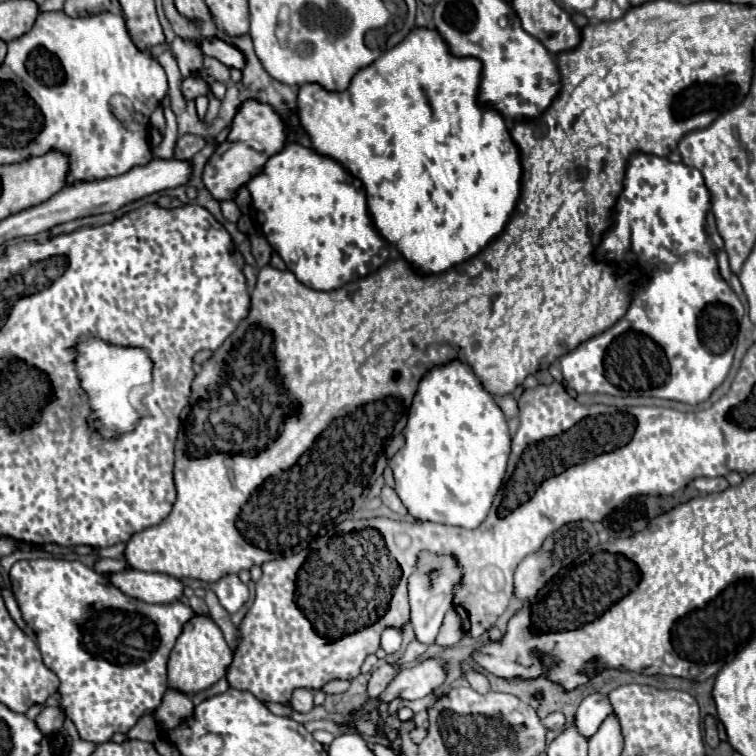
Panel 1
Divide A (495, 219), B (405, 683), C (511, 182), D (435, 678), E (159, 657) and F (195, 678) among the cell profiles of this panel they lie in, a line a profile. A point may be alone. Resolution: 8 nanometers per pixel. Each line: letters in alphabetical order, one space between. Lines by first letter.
A C
B D
E
F

